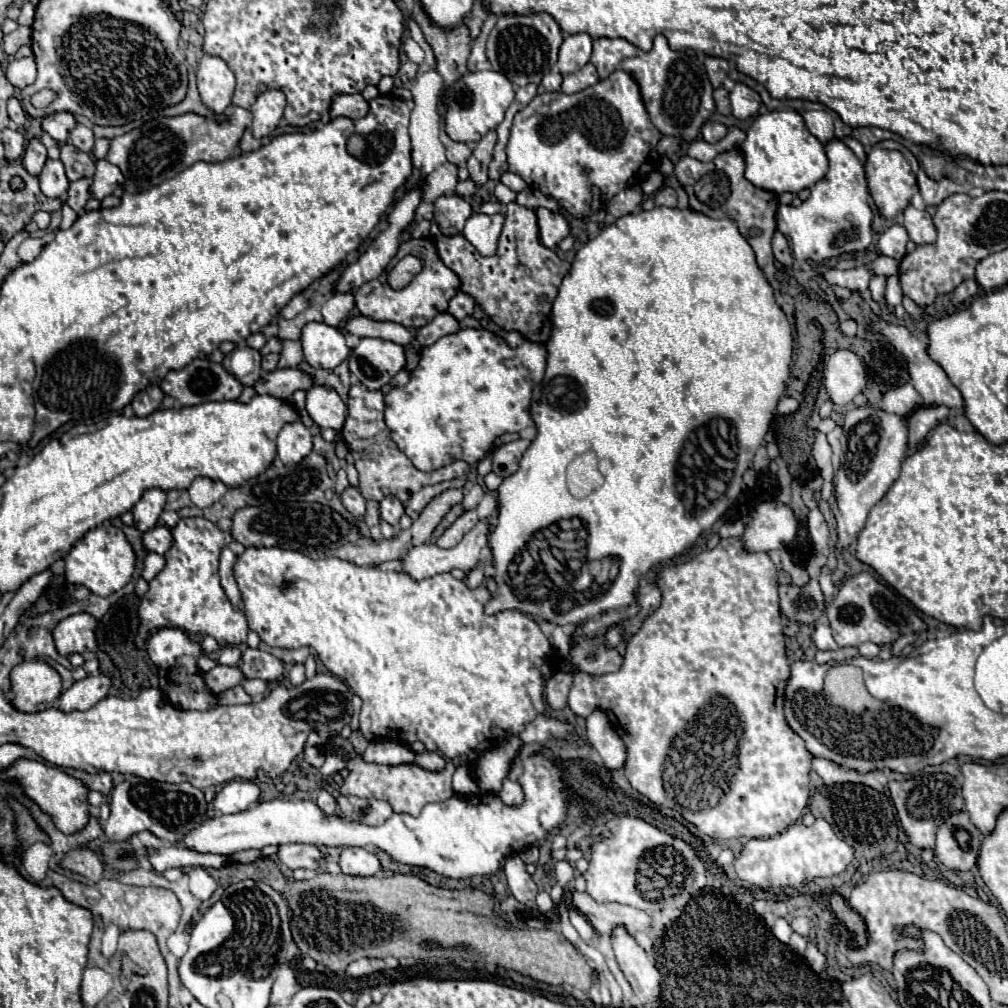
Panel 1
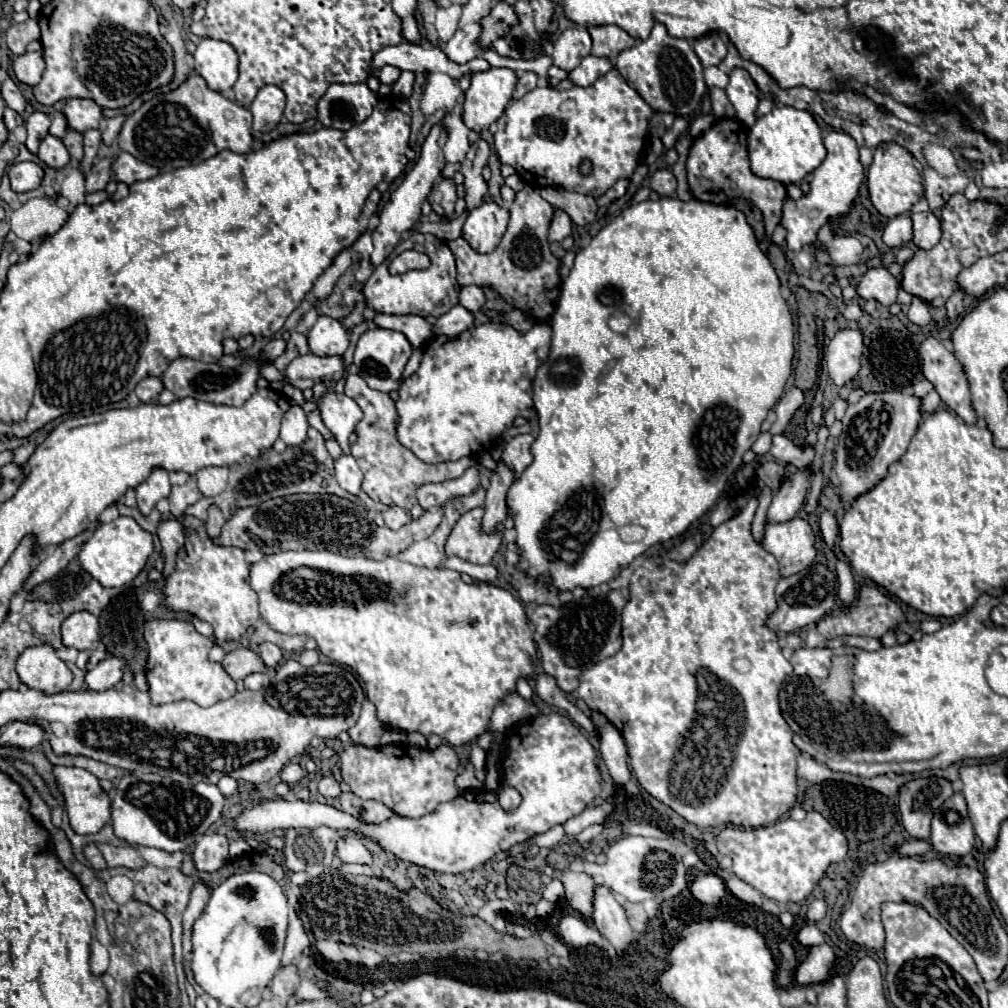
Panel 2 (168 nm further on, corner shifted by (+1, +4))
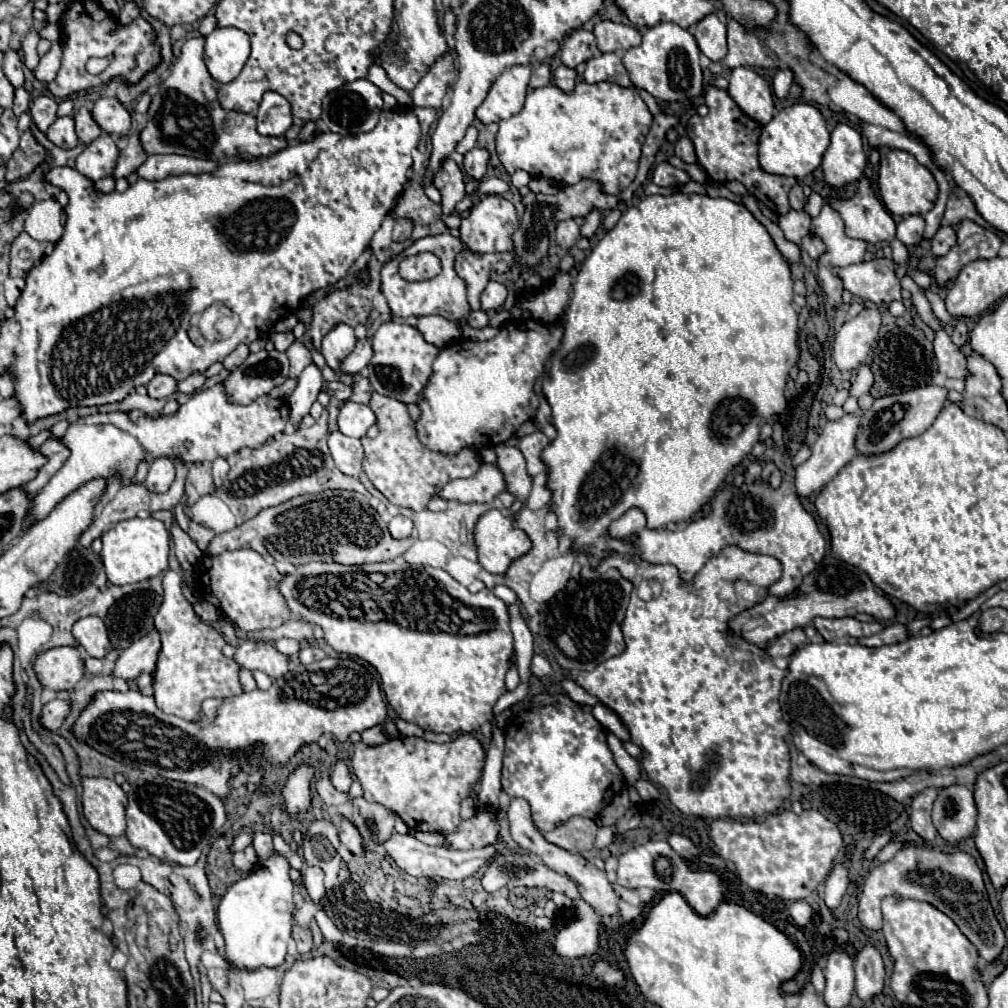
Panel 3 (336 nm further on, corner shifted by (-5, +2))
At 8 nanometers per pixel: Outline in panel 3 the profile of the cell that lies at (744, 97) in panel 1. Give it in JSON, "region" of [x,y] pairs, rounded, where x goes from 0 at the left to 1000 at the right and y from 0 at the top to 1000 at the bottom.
{"region":[[[743,65],[725,69],[723,93],[731,105],[753,123],[761,123],[767,117],[767,91],[763,81]]]}

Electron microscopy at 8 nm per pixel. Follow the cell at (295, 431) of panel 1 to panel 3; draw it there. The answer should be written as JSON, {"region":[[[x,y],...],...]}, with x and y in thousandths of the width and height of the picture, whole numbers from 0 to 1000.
{"region":[[[307,361],[299,373],[293,389],[287,395],[287,415],[291,421],[297,421],[303,411],[307,411],[309,401],[314,397],[314,391],[318,389],[318,365],[314,361]]]}

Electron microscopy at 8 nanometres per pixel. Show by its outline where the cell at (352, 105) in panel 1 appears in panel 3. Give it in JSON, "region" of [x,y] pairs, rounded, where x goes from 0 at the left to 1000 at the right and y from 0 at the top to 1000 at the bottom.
{"region":[[[352,79],[322,95],[318,119],[328,131],[358,133],[374,125],[378,105],[378,89],[366,79]]]}

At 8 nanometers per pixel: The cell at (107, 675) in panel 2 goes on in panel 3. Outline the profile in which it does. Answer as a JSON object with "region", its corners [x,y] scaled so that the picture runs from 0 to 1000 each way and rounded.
{"region":[[[150,625],[128,643],[124,643],[114,659],[114,671],[122,675],[136,673],[140,667],[152,667],[158,649],[158,627]]]}

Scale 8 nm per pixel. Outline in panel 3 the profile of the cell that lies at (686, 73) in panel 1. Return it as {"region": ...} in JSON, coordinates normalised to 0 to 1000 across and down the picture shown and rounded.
{"region":[[[656,22],[642,28],[638,42],[618,54],[618,63],[632,87],[642,89],[648,97],[660,101],[672,101],[678,97],[688,97],[697,93],[697,73],[693,67],[693,46],[684,34],[684,30],[668,24]]]}

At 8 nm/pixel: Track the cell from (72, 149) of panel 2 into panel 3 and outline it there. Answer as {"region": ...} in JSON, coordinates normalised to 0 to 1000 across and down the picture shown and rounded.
{"region":[[[80,105],[78,111],[74,113],[74,127],[76,127],[76,135],[80,141],[88,143],[92,141],[94,137],[98,137],[100,133],[100,127],[98,123],[90,117],[90,109],[86,105]]]}

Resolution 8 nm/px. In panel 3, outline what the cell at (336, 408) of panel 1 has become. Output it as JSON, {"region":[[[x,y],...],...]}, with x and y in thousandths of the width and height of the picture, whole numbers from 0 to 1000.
{"region":[[[344,399],[338,407],[336,407],[336,415],[334,415],[336,427],[342,433],[348,435],[360,435],[364,431],[364,427],[372,421],[372,411],[366,403],[362,401],[352,401],[352,399]]]}

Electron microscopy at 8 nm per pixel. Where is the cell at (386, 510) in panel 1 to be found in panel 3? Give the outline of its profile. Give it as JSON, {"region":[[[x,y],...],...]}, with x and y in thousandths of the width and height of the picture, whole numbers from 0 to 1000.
{"region":[[[392,512],[386,518],[386,528],[390,534],[406,534],[410,532],[410,518],[402,512]]]}

